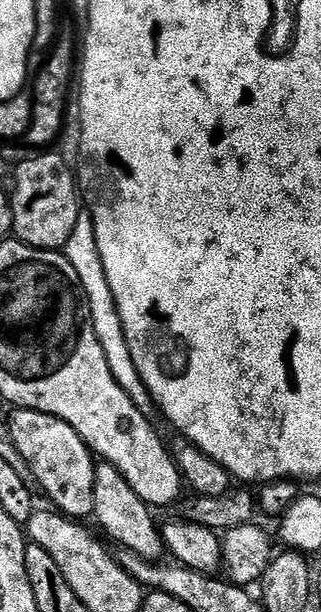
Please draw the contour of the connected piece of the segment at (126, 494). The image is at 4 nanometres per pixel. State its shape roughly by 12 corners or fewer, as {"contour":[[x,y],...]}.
{"contour":[[95,464],[93,520],[145,561],[163,560],[159,522],[128,479]]}

